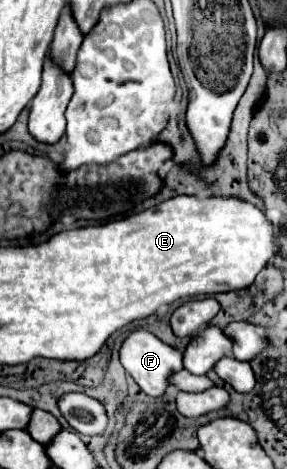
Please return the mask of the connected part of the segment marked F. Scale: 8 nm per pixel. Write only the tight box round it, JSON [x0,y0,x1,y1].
[119,329,183,397]

